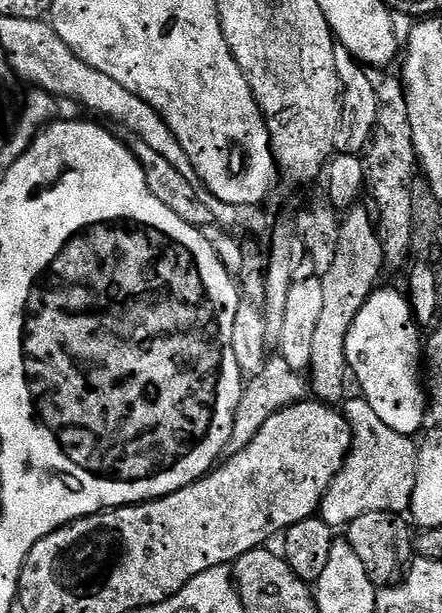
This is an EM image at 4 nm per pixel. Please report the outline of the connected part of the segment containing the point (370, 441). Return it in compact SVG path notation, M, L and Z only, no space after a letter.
M349 398L342 407L352 430L352 448L348 450L342 469L328 486L318 512L318 517L333 529L347 528L354 517L362 517L362 513L388 511L391 515L400 515L407 512L412 506L414 481L418 477L420 449L417 440L411 435L394 433L364 398L355 398Z

